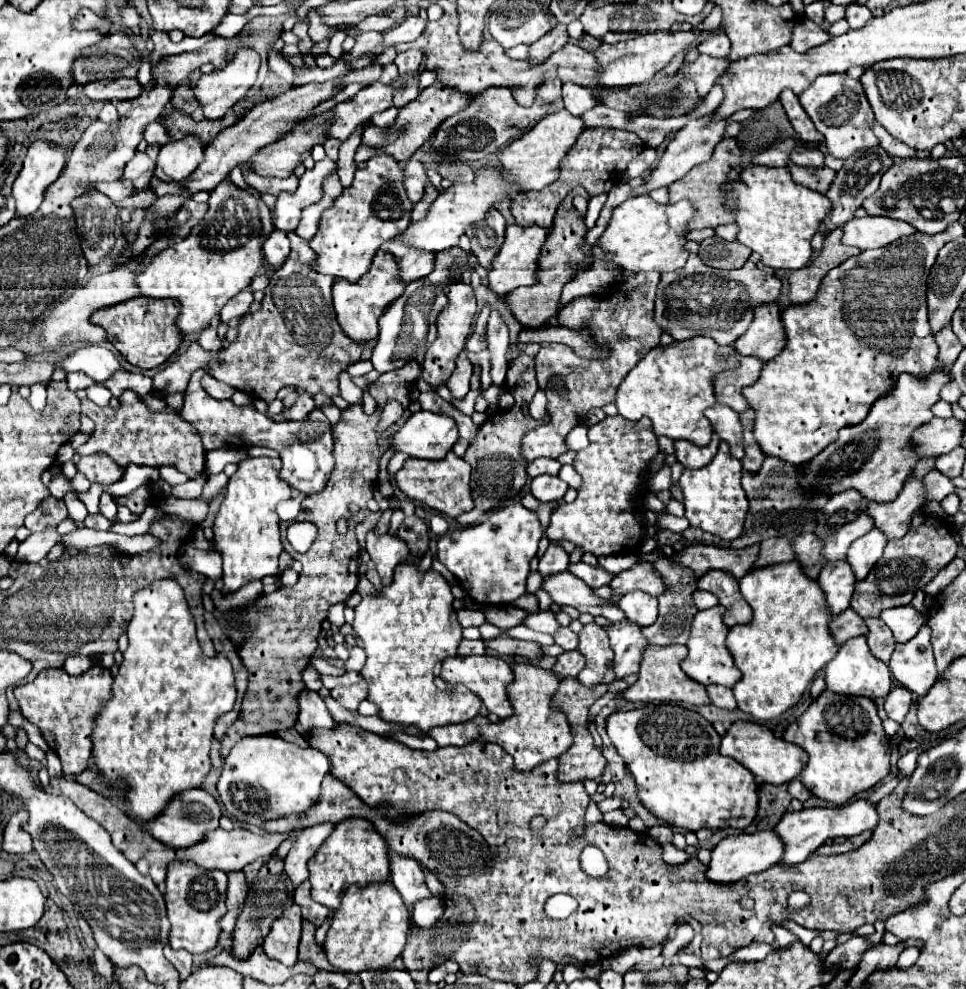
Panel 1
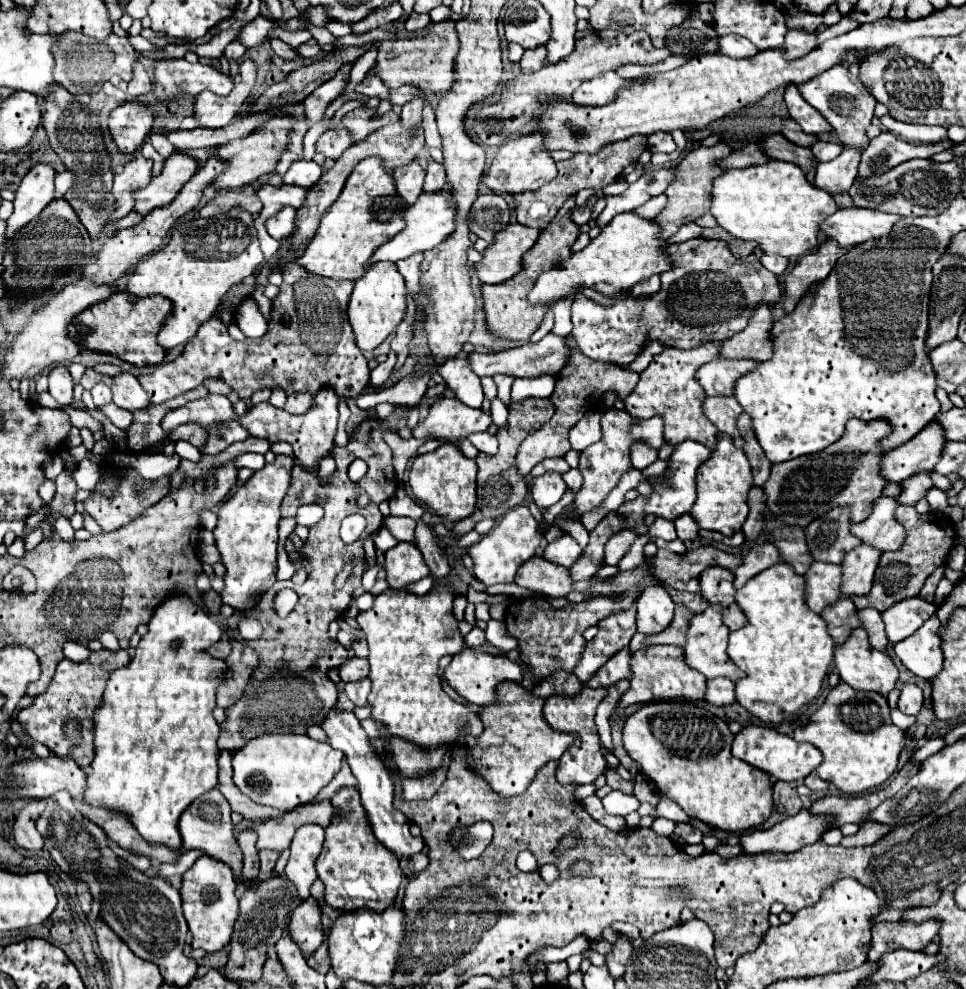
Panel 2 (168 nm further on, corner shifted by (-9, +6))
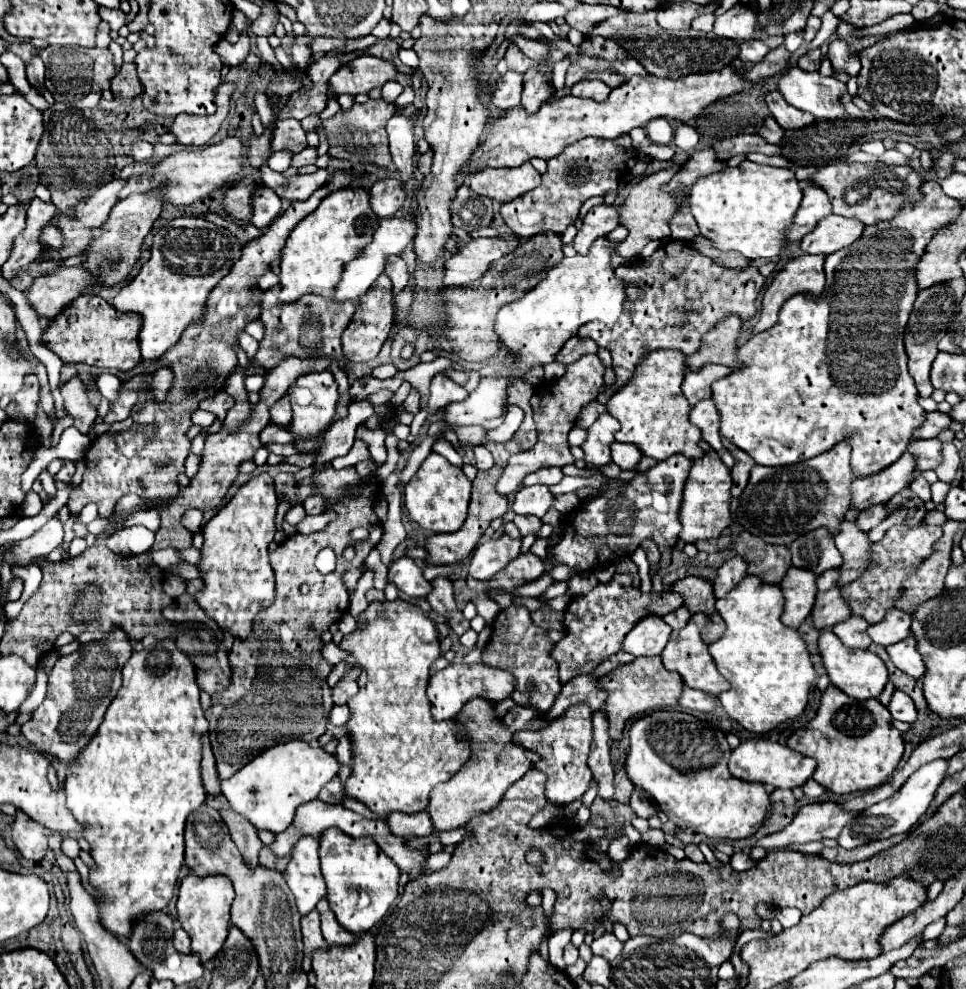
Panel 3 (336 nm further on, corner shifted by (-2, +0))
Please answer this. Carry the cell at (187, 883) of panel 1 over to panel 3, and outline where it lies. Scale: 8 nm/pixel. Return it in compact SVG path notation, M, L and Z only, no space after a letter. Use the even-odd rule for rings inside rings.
M189 873L179 885L179 899L177 899L177 919L181 927L191 937L191 951L199 955L201 963L213 959L219 949L223 947L229 931L229 907L233 901L233 885L225 875L207 875L199 877Z

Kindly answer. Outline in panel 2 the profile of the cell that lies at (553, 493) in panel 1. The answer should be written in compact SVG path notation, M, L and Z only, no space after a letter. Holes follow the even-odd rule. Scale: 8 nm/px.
M544 473L540 477L534 477L530 483L532 501L540 509L546 509L558 503L564 493L566 493L566 483L562 481L562 475L558 473Z

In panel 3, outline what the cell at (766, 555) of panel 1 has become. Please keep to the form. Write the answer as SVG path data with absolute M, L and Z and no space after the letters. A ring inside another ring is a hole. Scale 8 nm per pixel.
M735 555L733 559L725 561L723 567L719 567L719 573L713 581L715 597L725 597L745 575L747 575L747 561L743 557Z

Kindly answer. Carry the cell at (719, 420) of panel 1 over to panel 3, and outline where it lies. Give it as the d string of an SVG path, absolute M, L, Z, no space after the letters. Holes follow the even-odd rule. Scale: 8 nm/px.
M711 399L707 401L699 401L691 413L689 413L689 421L693 425L697 425L703 431L703 439L717 451L717 455L721 457L721 461L725 461L725 465L733 467L733 457L731 453L723 447L721 443L721 435L719 435L719 423L721 423L721 415L715 407L715 403Z

